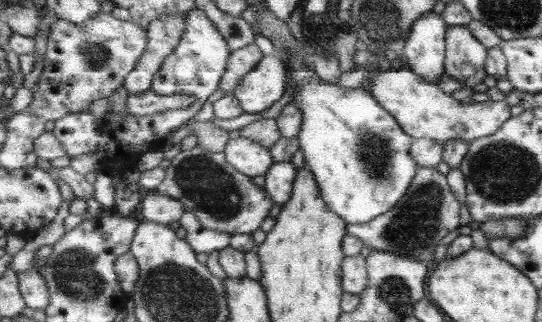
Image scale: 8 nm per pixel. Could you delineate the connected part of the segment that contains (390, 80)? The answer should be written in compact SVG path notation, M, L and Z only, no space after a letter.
M394 67L391 70L382 70L380 74L374 76L374 84L370 92L384 108L399 119L408 134L415 139L430 138L440 145L454 138L460 138L470 144L476 139L491 137L503 122L511 117L510 106L505 100L488 99L484 102L474 101L474 103L462 104L458 98L454 100L454 96L444 94L444 108L442 108L442 90L438 85L428 82L411 69Z

